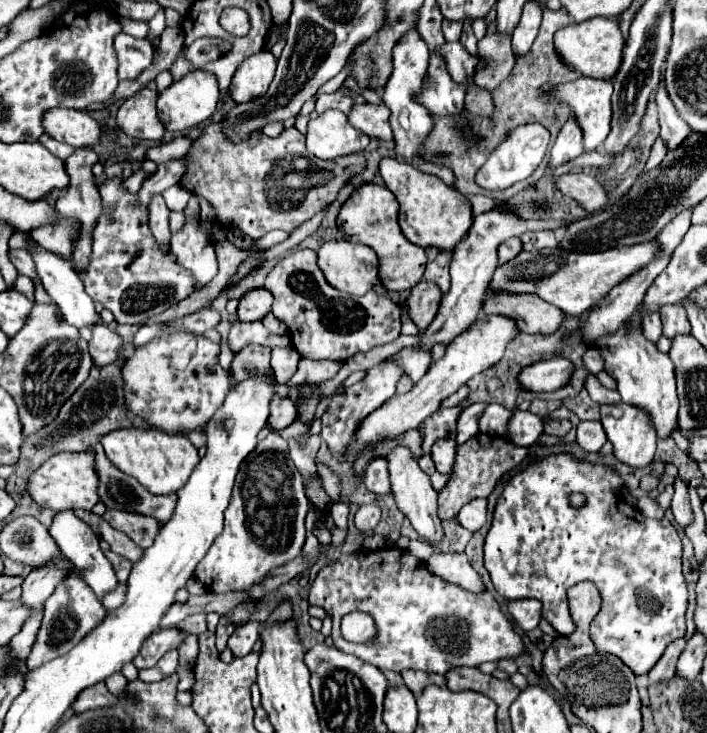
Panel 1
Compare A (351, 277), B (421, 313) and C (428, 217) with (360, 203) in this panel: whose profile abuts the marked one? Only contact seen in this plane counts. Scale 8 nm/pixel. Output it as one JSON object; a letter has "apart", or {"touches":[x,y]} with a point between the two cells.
{"A":{"touches":[372,249]},"B":{"touches":[415,285]},"C":{"touches":[397,219]}}

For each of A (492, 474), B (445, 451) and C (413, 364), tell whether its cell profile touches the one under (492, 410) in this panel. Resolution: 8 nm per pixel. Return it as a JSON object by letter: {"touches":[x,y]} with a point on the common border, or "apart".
{"A":{"touches":[492,434]},"B":"apart","C":"apart"}

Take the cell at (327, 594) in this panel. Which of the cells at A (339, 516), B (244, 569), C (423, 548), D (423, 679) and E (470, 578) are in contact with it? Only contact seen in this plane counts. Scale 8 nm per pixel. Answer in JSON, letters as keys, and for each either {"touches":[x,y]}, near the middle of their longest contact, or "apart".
{"A":"apart","B":"apart","C":{"touches":[415,556]},"D":{"touches":[423,670]},"E":{"touches":[451,582]}}

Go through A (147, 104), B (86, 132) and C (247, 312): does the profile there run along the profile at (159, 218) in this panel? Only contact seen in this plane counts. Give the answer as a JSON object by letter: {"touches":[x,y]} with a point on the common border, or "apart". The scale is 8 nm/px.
{"A":"apart","B":"apart","C":"apart"}

